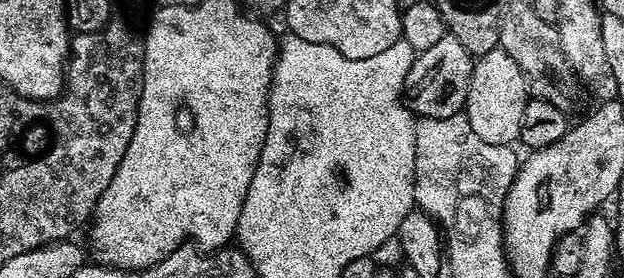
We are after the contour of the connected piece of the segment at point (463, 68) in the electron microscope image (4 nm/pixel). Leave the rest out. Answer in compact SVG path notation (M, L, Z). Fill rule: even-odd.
M447 33L442 37L442 41L437 41L436 44L430 45L430 49L419 52L412 63L410 73L406 73L402 92L408 110L421 119L454 117L461 114L468 96L473 62L474 56L462 49L462 41Z

